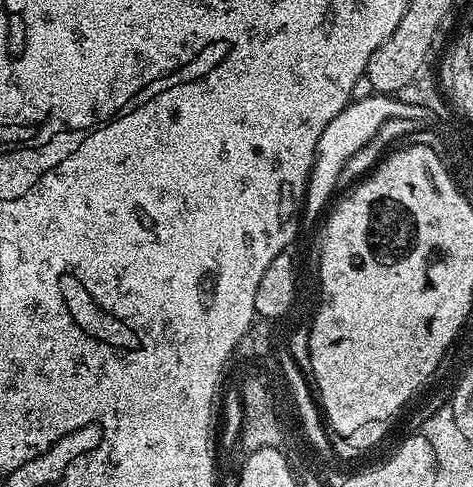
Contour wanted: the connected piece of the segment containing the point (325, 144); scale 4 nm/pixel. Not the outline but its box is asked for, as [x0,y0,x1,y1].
[311,94,428,210]

